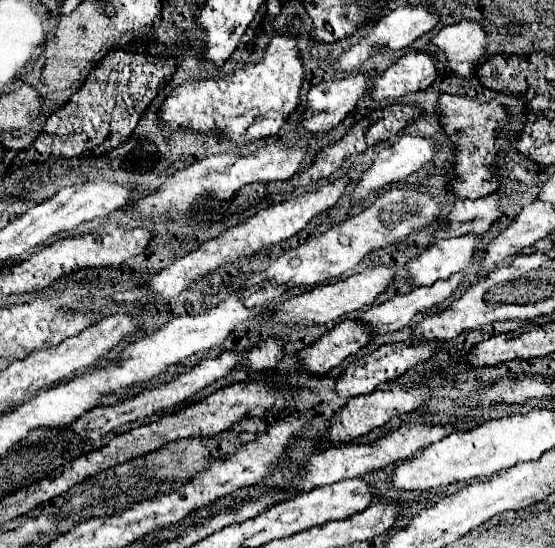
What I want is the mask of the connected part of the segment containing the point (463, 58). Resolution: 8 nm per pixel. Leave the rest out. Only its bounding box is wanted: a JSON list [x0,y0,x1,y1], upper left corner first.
[433,21,487,77]

